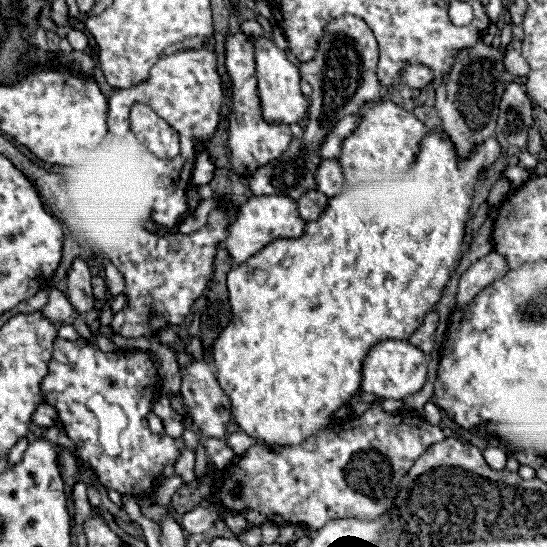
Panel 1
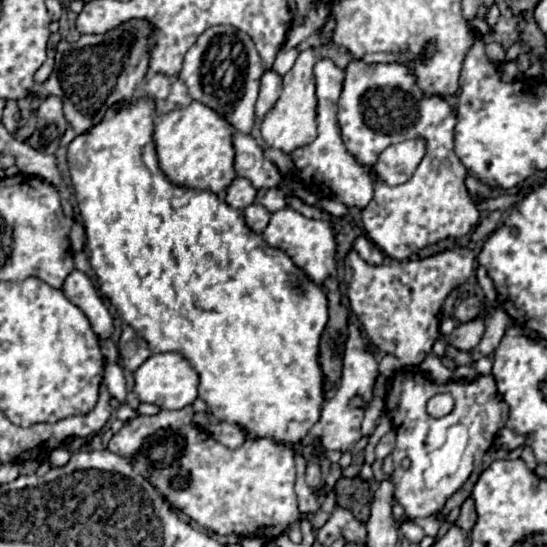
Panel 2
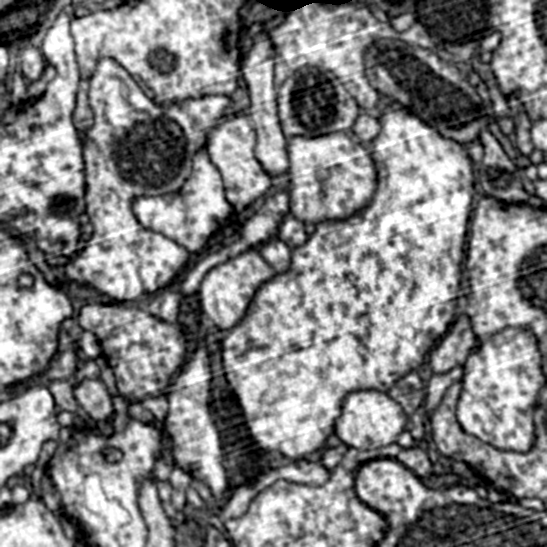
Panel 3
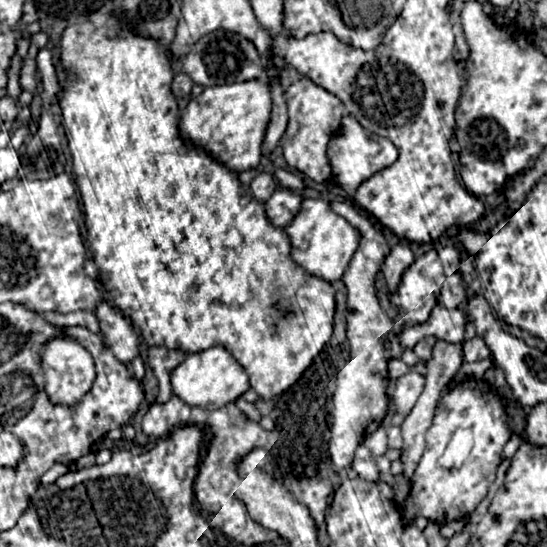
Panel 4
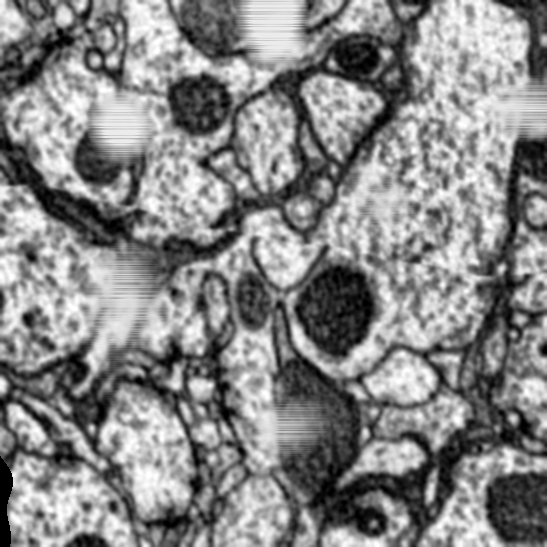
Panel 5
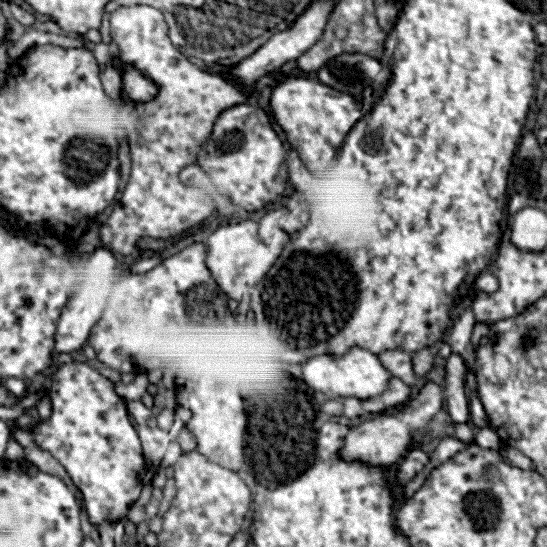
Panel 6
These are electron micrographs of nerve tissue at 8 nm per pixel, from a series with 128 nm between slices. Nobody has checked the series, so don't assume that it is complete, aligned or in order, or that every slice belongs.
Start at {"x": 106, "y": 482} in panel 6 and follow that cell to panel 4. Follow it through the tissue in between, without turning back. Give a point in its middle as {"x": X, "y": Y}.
{"x": 463, "y": 446}

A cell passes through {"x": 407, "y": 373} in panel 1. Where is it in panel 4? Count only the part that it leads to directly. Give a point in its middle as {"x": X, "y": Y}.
{"x": 208, "y": 380}

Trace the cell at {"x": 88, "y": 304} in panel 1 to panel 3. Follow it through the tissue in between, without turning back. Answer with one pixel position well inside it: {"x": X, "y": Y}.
{"x": 93, "y": 396}

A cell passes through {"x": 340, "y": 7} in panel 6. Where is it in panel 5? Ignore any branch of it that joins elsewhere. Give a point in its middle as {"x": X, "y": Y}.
{"x": 183, "y": 105}

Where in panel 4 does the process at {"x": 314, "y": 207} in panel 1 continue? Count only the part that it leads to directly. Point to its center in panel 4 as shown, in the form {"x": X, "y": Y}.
{"x": 283, "y": 205}

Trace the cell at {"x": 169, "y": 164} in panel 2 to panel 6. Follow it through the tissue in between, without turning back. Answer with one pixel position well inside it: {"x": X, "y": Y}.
{"x": 317, "y": 119}

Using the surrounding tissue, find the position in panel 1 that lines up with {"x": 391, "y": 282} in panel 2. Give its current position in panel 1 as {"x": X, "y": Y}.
{"x": 166, "y": 261}

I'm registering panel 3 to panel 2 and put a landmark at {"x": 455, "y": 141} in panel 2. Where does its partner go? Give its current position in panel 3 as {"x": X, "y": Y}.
{"x": 83, "y": 186}

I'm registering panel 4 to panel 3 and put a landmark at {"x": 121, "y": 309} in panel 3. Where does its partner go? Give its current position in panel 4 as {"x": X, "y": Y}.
{"x": 434, "y": 248}

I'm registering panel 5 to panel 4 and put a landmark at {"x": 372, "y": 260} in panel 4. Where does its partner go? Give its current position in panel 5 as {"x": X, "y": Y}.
{"x": 242, "y": 271}

